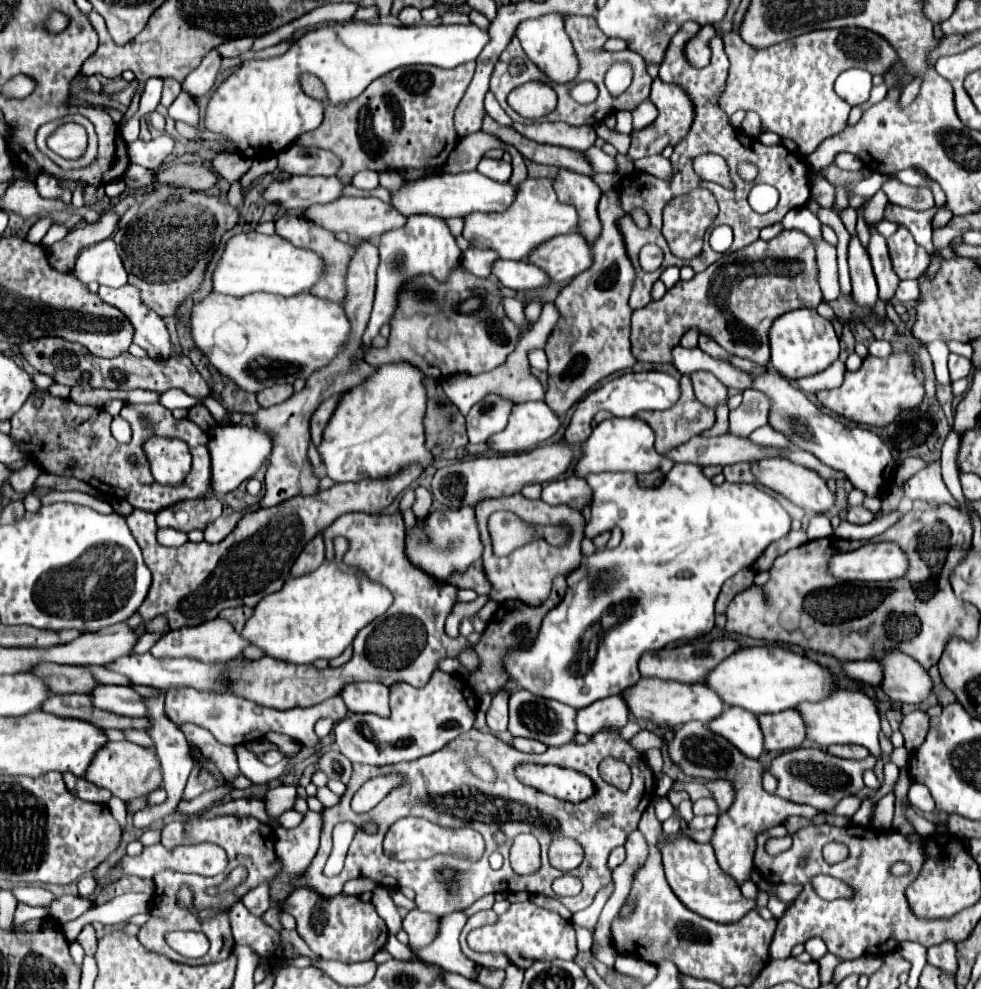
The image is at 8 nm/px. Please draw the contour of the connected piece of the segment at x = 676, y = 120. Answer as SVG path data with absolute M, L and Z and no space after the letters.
M655 79L653 87L651 87L651 101L657 105L659 117L649 127L645 127L641 131L631 131L629 159L633 159L633 161L647 157L647 155L659 155L667 145L675 147L687 135L687 131L693 123L693 105L681 87L667 85L667 83L661 83L661 79Z

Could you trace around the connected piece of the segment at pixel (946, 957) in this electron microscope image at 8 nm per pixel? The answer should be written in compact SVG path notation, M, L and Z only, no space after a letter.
M939 943L927 949L927 963L941 967L947 973L957 971L957 957L955 957L955 943Z

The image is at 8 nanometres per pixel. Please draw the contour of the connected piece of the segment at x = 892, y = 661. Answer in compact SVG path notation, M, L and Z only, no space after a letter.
M891 651L879 659L883 667L883 681L879 687L893 703L921 703L931 693L931 677L927 671L909 655Z

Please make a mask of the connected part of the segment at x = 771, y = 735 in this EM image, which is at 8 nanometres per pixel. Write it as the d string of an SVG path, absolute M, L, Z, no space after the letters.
M795 709L759 715L765 751L791 751L805 741L805 725Z

